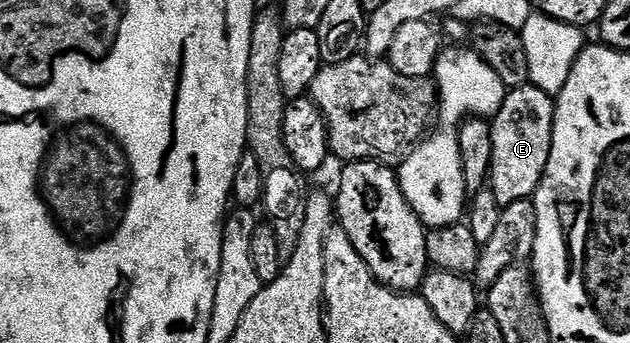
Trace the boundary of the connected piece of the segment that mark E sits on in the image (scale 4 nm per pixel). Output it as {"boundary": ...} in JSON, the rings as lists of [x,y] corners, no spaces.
{"boundary":[[[529,83],[507,92],[500,111],[492,118],[490,185],[503,207],[533,198],[548,167],[552,147],[555,98]]]}

